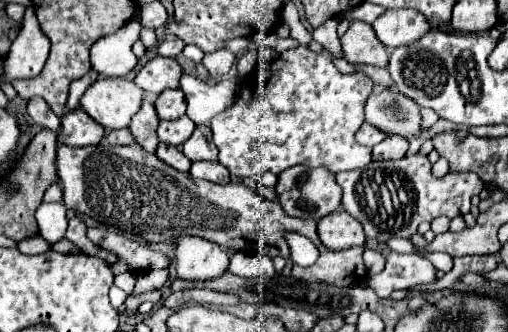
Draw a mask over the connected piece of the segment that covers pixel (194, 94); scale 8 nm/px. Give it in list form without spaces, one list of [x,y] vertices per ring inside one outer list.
[[[184,72],[180,78],[180,90],[186,94],[186,114],[196,124],[208,124],[216,114],[228,108],[228,100],[230,104],[236,100],[238,80],[224,80],[220,86],[208,86],[200,78]]]

